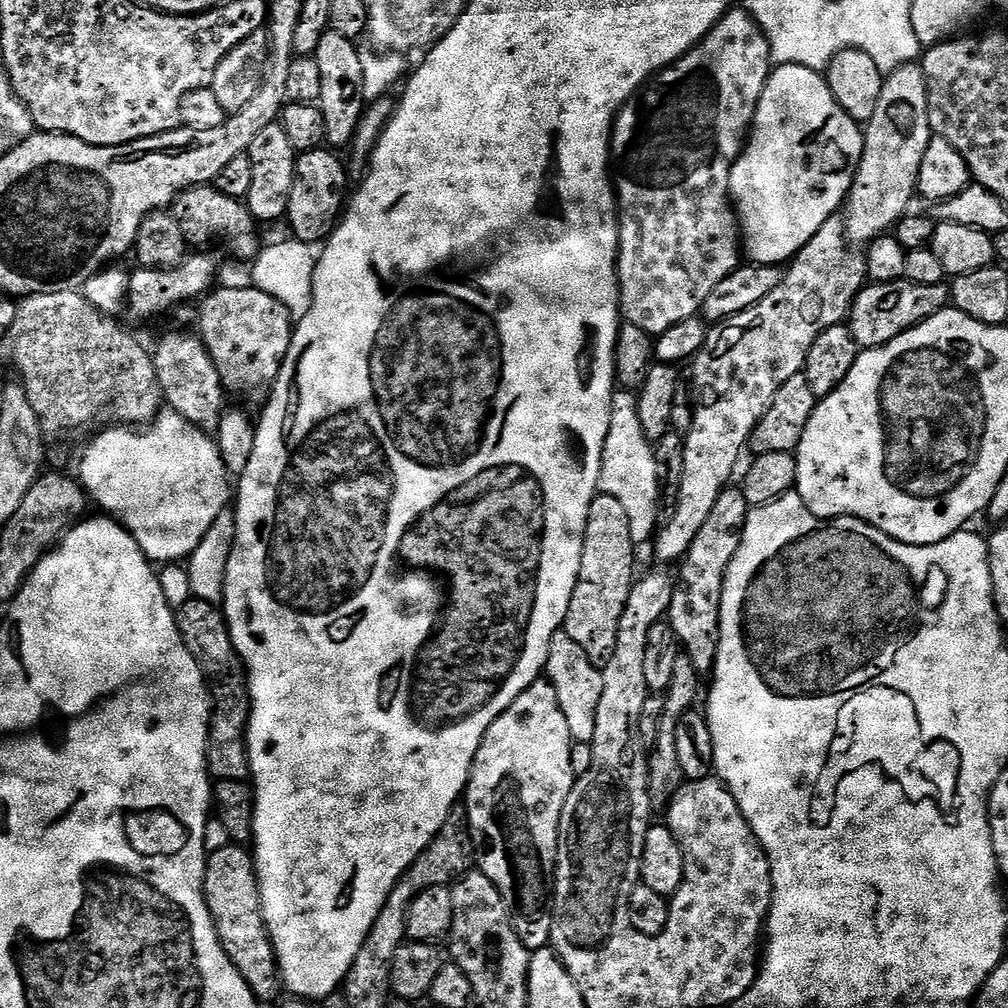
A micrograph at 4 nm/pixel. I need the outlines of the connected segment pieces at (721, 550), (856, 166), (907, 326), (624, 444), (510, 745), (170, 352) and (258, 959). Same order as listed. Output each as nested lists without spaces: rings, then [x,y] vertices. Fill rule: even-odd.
[[[739,487],[725,488],[722,494],[718,494],[718,502],[714,502],[714,510],[706,518],[702,530],[698,530],[698,538],[694,538],[690,550],[678,564],[680,576],[678,572],[672,585],[666,623],[674,630],[683,655],[688,656],[690,662],[694,662],[694,670],[702,674],[711,673],[716,664],[724,579],[734,554],[738,554],[749,511],[750,505]]]
[[[781,64],[773,67],[768,74],[766,86],[762,90],[762,98],[758,98],[758,110],[752,119],[752,127],[748,133],[744,150],[733,162],[730,174],[730,199],[740,226],[743,255],[755,265],[775,264],[780,266],[791,261],[796,253],[802,250],[802,246],[806,246],[806,242],[810,242],[810,238],[814,238],[814,234],[818,234],[822,222],[826,222],[831,216],[835,216],[841,211],[842,205],[847,201],[848,191],[852,188],[856,171],[860,169],[863,149],[864,133],[861,125],[854,118],[850,118],[850,114],[846,114],[846,110],[842,110],[842,106],[838,106],[827,79],[821,73],[810,70],[806,66],[794,66],[793,64]]]
[[[895,280],[881,284],[869,283],[861,288],[852,302],[852,311],[846,321],[850,334],[854,334],[854,342],[861,348],[877,348],[918,326],[926,318],[938,314],[949,307],[950,288],[947,283],[934,286],[922,286],[909,280]]]
[[[616,390],[612,393],[610,430],[606,434],[606,446],[602,450],[599,491],[610,498],[618,498],[618,503],[626,509],[632,537],[652,538],[658,531],[658,466],[654,462],[656,449],[653,441],[646,438],[642,422],[638,418],[636,398],[637,393],[632,390]]]
[[[541,678],[531,684],[522,694],[518,694],[518,698],[514,698],[511,706],[492,723],[490,730],[486,730],[486,734],[482,738],[482,746],[478,746],[478,754],[472,763],[472,772],[468,776],[466,819],[468,829],[472,831],[472,844],[476,848],[475,867],[482,874],[486,874],[486,878],[490,878],[490,882],[494,882],[494,886],[498,886],[498,894],[502,894],[502,898],[506,902],[514,930],[518,934],[522,946],[526,946],[531,953],[537,952],[539,948],[549,947],[552,938],[552,898],[556,886],[556,855],[560,845],[560,819],[562,818],[562,810],[566,806],[566,798],[570,798],[570,790],[576,785],[578,779],[570,766],[570,750],[573,743],[570,726],[566,726],[566,714],[562,714],[562,706],[558,706],[558,694],[554,692],[554,686],[547,678]]]
[[[195,331],[166,333],[161,338],[160,345],[154,348],[152,361],[154,362],[154,370],[158,374],[158,386],[163,403],[171,411],[182,414],[182,418],[186,418],[186,422],[190,422],[195,428],[200,428],[209,434],[216,434],[226,411],[226,404],[224,404],[226,389],[218,374],[218,366],[214,366],[214,358],[210,358],[208,348],[199,335]]]
[[[233,842],[222,846],[222,850],[208,854],[208,865],[204,871],[204,897],[224,953],[238,974],[242,974],[246,986],[250,986],[256,999],[261,1002],[274,999],[282,992],[280,967],[276,965],[276,951],[272,948],[272,939],[262,914],[256,862],[247,847]]]

